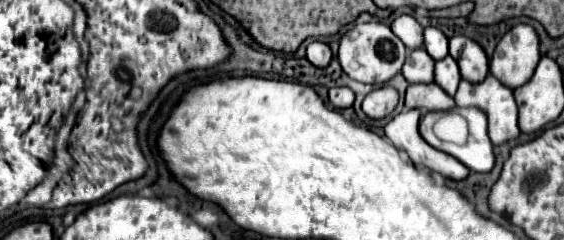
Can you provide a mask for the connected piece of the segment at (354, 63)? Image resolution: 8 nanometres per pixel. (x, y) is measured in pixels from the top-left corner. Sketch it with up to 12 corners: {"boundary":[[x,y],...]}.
{"boundary":[[381,21],[355,23],[339,43],[343,71],[381,85],[405,45]]}

